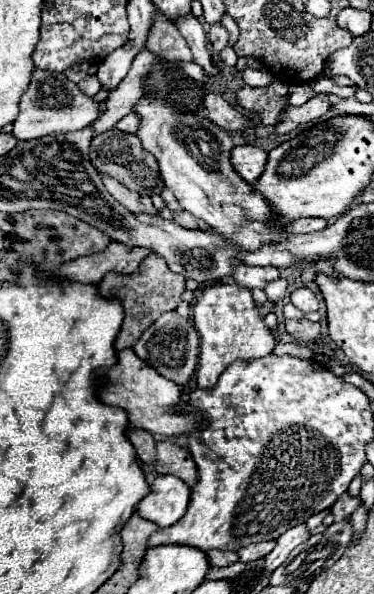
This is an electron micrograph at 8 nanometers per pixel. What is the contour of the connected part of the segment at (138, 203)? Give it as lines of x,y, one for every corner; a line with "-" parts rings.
101,177
101,179
103,179
103,183
105,183
105,187
107,187
107,191
109,191
125,209
129,209
131,213
151,213
151,215
159,215
159,211
157,211
157,209
153,207
153,203
151,203
151,197
143,199
141,195
129,191
127,187
123,187
119,181
115,181
115,179
111,179
111,177

